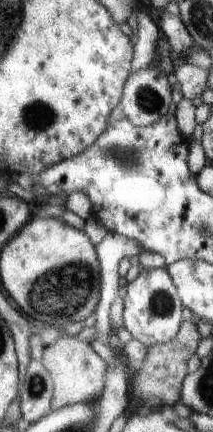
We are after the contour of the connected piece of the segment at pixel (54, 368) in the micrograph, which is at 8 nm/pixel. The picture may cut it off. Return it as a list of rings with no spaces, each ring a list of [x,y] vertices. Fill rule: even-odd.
[[[62,335],[44,349],[41,363],[53,380],[51,412],[78,403],[91,403],[99,397],[105,385],[105,360],[90,343],[78,340],[76,335]]]

